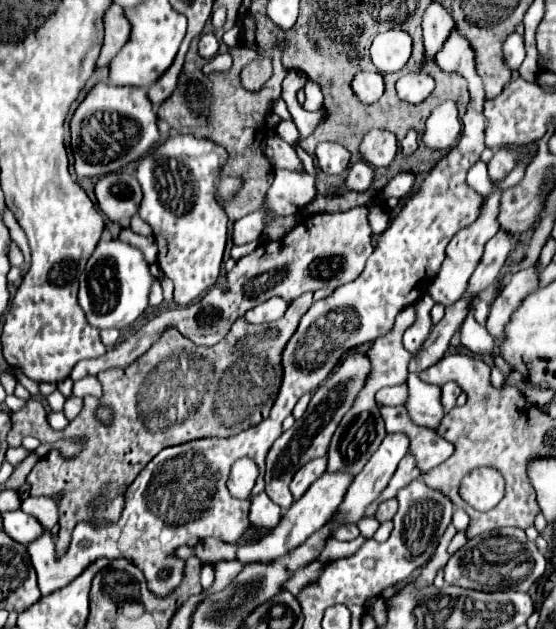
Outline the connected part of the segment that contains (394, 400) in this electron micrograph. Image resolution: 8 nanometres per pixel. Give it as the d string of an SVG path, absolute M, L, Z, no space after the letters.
M399 384L399 386L387 386L387 388L381 388L377 394L375 394L375 402L377 406L401 406L407 398L407 386L405 384Z

